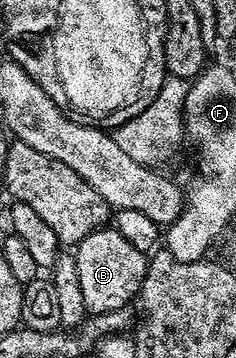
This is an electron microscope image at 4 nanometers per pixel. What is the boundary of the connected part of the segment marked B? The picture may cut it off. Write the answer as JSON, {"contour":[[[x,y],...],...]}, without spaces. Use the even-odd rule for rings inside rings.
{"contour":[[[99,229],[88,233],[73,248],[76,269],[80,276],[80,290],[84,292],[84,305],[91,316],[107,315],[129,308],[142,290],[148,262],[147,252],[136,249],[117,229]]]}

